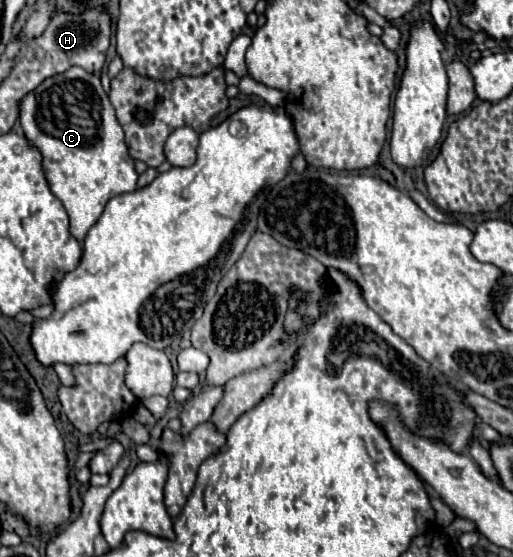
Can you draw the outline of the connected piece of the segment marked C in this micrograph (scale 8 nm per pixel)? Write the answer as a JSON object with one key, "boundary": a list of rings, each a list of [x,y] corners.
{"boundary":[[[72,66],[62,74],[56,74],[36,86],[24,100],[20,100],[20,126],[24,130],[26,140],[42,154],[42,168],[48,180],[52,194],[64,204],[70,216],[70,234],[84,242],[86,232],[96,224],[102,216],[104,206],[110,198],[134,192],[138,188],[138,174],[134,170],[134,160],[128,154],[124,144],[124,132],[114,116],[114,108],[102,90],[100,76],[86,72],[80,66]]]}

